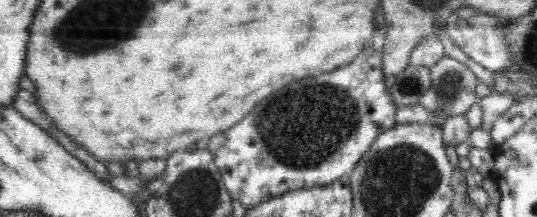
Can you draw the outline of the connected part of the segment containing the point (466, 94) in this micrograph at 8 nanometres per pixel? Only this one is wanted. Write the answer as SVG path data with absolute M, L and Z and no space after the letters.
M444 56L430 71L433 87L419 104L431 114L463 116L479 101L475 94L478 79L463 63Z

